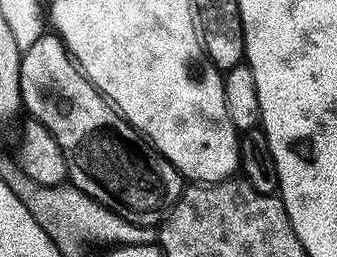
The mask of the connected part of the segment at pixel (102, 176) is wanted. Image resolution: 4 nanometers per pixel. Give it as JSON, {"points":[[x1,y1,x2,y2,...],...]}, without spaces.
{"points":[[45,34,38,39,38,42,36,42,34,46,23,52,21,58,21,98,23,100,23,111,27,114,29,112,30,115,28,116,31,117,33,121,41,123,42,126,57,139,58,145,62,148,62,153,66,158,68,179,72,187,81,191,82,194,88,195,94,202,100,203,103,207,112,211,114,215,120,216,126,222,132,223,138,228,152,230,164,223,164,219,167,218,168,213,171,212,174,205,180,201,180,195,182,195,185,190,186,181,184,177,180,175,178,169,176,169,137,128,130,126,127,120,112,107,112,103,88,81,86,74,76,64,76,61,72,59,72,56,68,53,67,46,64,45,63,40,61,40,59,36,55,34]]}

